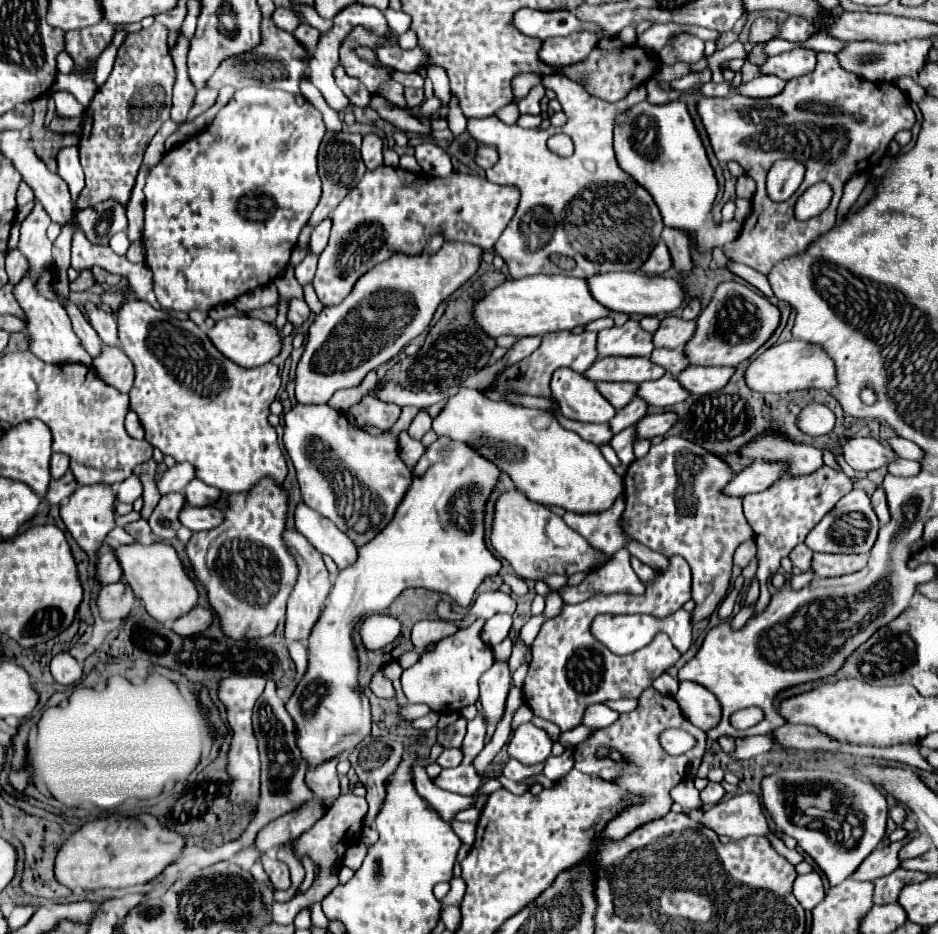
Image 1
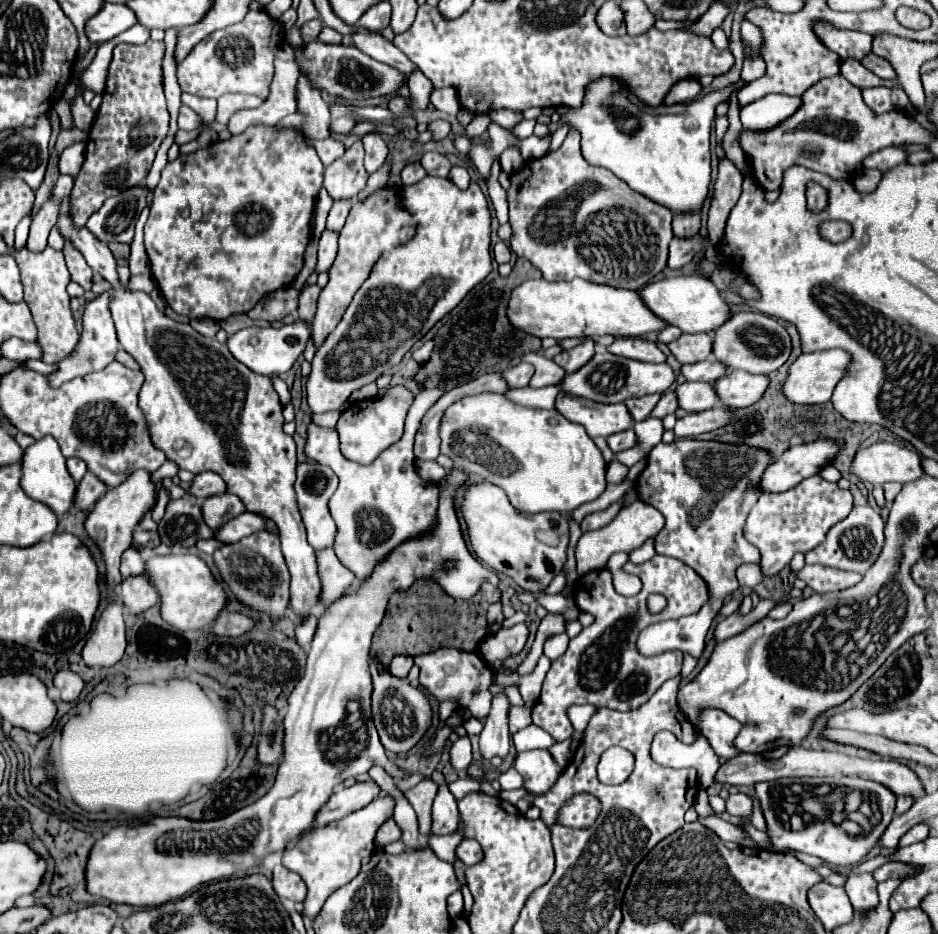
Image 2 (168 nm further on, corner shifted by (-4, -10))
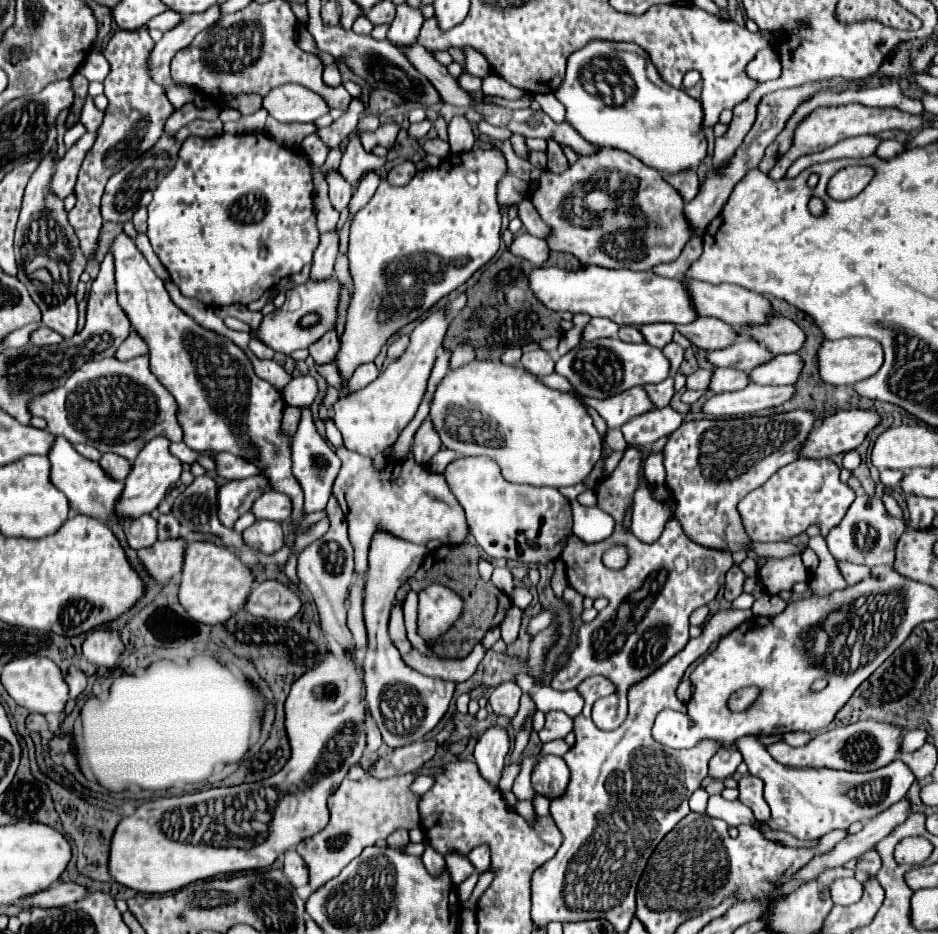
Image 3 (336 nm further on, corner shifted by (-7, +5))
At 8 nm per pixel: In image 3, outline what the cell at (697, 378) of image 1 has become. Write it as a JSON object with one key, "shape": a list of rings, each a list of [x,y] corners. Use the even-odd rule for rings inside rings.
{"shape":[[[796,353],[778,355],[776,359],[756,367],[750,371],[752,383],[758,385],[790,385],[798,381],[800,373],[804,369],[804,361]]]}

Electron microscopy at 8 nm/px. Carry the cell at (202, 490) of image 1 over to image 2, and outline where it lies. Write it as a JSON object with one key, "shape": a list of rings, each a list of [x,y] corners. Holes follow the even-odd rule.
{"shape":[[[217,494],[217,496],[209,496],[203,500],[201,504],[201,510],[203,510],[203,520],[205,524],[215,530],[217,526],[223,524],[223,520],[231,520],[235,516],[239,516],[241,512],[245,512],[245,506],[243,502],[233,496],[233,494]]]}

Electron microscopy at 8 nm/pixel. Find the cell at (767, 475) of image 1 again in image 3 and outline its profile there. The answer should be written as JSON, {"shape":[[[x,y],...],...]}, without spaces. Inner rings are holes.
{"shape":[[[850,409],[826,417],[802,445],[802,457],[818,459],[852,451],[880,423],[880,419],[882,417],[876,411],[866,409]]]}

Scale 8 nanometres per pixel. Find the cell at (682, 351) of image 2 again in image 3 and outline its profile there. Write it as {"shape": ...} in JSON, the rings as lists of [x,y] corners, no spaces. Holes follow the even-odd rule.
{"shape":[[[698,317],[696,321],[688,325],[678,325],[678,331],[686,335],[694,347],[716,351],[732,345],[738,337],[738,331],[730,327],[728,323],[716,319],[716,317]]]}

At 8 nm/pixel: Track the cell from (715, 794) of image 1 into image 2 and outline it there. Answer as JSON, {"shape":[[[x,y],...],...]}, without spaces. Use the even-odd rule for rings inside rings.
{"shape":[[[735,794],[735,796],[729,796],[727,802],[727,814],[733,814],[733,816],[741,816],[741,818],[747,818],[751,816],[751,798],[745,796],[745,794]]]}

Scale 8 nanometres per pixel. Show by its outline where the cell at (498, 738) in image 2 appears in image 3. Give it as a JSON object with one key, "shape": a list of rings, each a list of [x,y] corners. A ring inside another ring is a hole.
{"shape":[[[492,725],[476,743],[474,759],[476,759],[478,771],[494,787],[498,787],[498,781],[502,777],[508,749],[510,749],[508,733],[498,725]]]}

